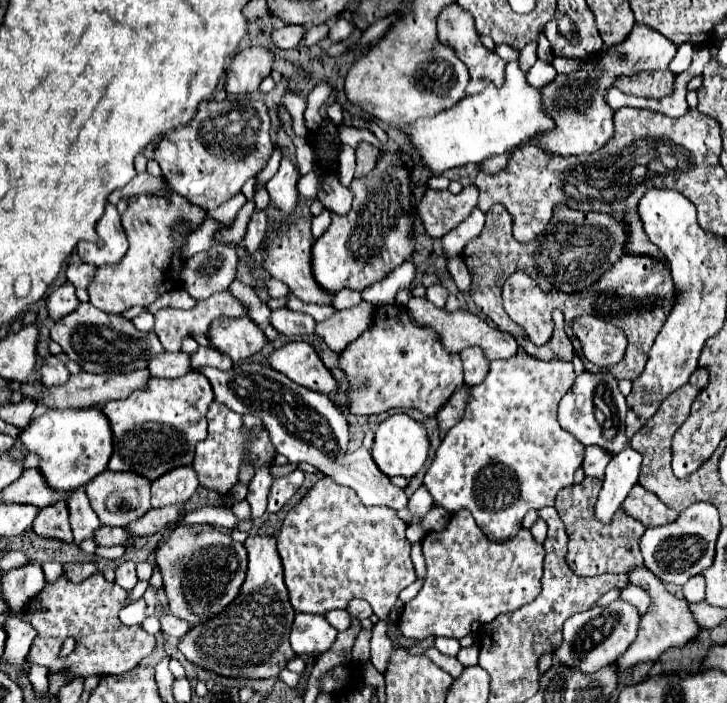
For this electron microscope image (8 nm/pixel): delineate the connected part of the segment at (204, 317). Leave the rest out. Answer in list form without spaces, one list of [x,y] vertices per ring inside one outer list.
[[[223,290],[223,292],[217,292],[205,300],[197,300],[197,304],[189,310],[173,310],[173,308],[165,308],[165,310],[159,310],[155,312],[155,332],[163,344],[163,348],[167,352],[179,352],[181,348],[181,342],[183,338],[191,336],[191,334],[207,334],[209,326],[213,320],[221,318],[221,316],[227,316],[227,318],[237,318],[237,316],[247,316],[247,308],[241,300],[237,300],[229,290]]]

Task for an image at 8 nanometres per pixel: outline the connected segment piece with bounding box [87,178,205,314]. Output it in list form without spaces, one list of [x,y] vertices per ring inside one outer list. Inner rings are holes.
[[[161,178],[161,184],[165,186],[165,194],[141,194],[129,204],[127,212],[121,214],[129,250],[121,262],[101,266],[87,288],[89,302],[103,312],[123,314],[137,304],[149,306],[165,292],[181,286],[181,272],[185,268],[183,248],[187,236],[203,224],[205,210],[189,204],[189,200],[177,194],[165,178]],[[177,224],[185,224],[185,230],[175,230]]]

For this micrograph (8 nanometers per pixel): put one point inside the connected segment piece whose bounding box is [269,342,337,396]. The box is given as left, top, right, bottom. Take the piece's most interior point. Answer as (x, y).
(297, 360)

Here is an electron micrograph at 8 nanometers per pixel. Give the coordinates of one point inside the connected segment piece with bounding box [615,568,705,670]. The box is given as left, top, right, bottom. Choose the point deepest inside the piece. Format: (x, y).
(669, 622)

